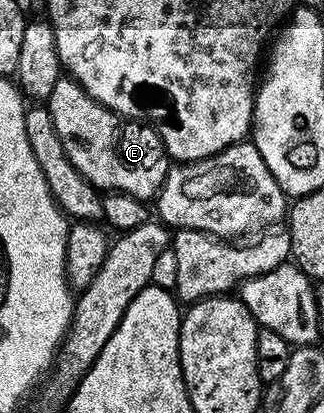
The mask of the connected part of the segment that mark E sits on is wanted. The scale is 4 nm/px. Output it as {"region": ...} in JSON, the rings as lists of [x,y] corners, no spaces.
{"region":[[[68,77],[55,81],[55,89],[51,89],[47,106],[51,113],[51,121],[55,124],[55,133],[59,133],[59,141],[63,141],[67,157],[71,157],[71,165],[75,165],[75,169],[79,169],[79,173],[83,173],[83,177],[87,177],[87,181],[91,181],[91,185],[98,191],[121,192],[131,198],[149,201],[161,190],[171,160],[166,155],[161,136],[154,127],[122,119],[111,109],[99,105],[99,101],[92,99],[74,79]]]}

